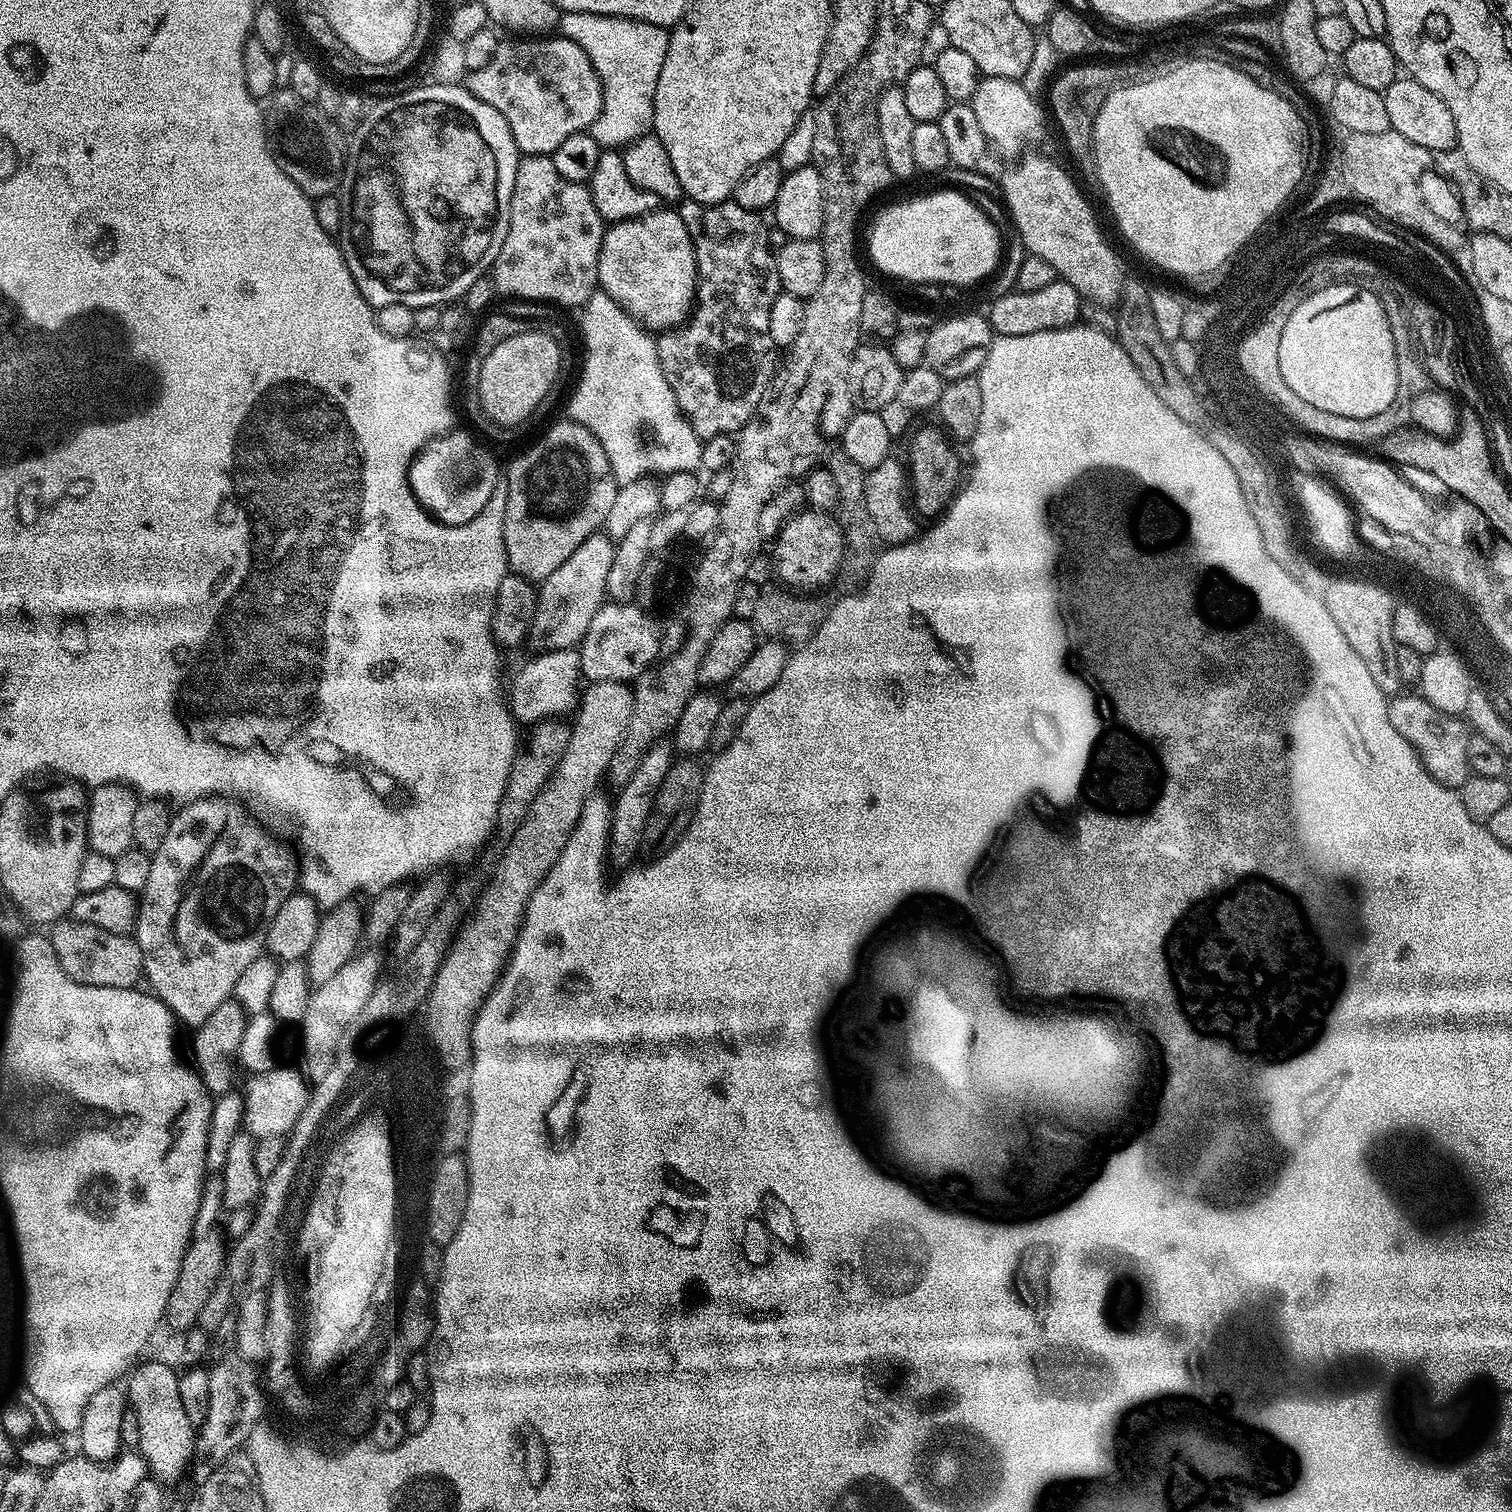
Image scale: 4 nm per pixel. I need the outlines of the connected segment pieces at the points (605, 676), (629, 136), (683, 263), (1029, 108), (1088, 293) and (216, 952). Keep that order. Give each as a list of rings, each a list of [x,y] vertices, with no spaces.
[[[605,602],[594,614],[590,630],[586,630],[578,645],[580,671],[585,681],[622,680],[635,681],[661,655],[660,632],[649,613],[635,602]]]
[[[564,12],[560,17],[558,32],[559,35],[578,42],[578,46],[582,46],[586,54],[590,54],[590,62],[594,62],[594,68],[604,87],[602,110],[590,129],[592,137],[599,142],[601,149],[620,150],[637,137],[649,135],[654,114],[652,95],[658,86],[658,74],[662,74],[662,62],[666,62],[669,29],[654,26],[650,22],[631,20],[625,16]]]
[[[664,211],[647,212],[645,216],[609,223],[604,229],[598,258],[599,287],[649,330],[667,330],[683,324],[688,319],[696,298],[696,255],[690,234],[679,211]]]
[[[997,76],[981,77],[970,103],[978,122],[981,123],[989,147],[1002,154],[1014,154],[1013,156],[1024,150],[1022,148],[1041,126],[1044,118],[1044,112],[1035,100],[1035,95],[1028,92],[1020,80]]]
[[[1036,152],[1026,155],[1021,155],[1004,176],[1004,200],[1021,242],[1031,255],[1050,262],[1057,277],[1074,286],[1079,296],[1115,305],[1126,276],[1123,271],[1120,273],[1120,260],[1115,250],[1104,241],[1087,198],[1062,165]]]
[[[224,798],[224,818],[222,824],[218,828],[218,832],[212,836],[212,840],[208,842],[208,846],[204,848],[204,852],[200,854],[200,858],[186,870],[186,874],[182,876],[182,880],[178,882],[178,890],[172,888],[176,886],[178,874],[172,872],[170,868],[164,868],[160,864],[155,864],[150,859],[150,876],[146,878],[146,886],[143,892],[138,896],[138,907],[136,909],[136,926],[134,929],[134,939],[136,948],[140,951],[140,967],[142,969],[143,979],[148,979],[147,987],[150,989],[151,995],[165,1005],[168,1012],[172,1014],[177,1021],[180,1020],[184,1024],[192,1024],[198,1026],[202,1021],[210,1016],[222,1004],[229,1003],[230,997],[235,993],[238,978],[242,976],[242,970],[246,970],[246,966],[250,966],[252,960],[257,959],[258,953],[262,948],[262,940],[259,935],[252,936],[261,931],[269,920],[274,918],[276,911],[282,906],[285,899],[294,892],[298,884],[298,860],[295,855],[292,856],[279,844],[275,835],[269,834],[237,801],[231,798]]]

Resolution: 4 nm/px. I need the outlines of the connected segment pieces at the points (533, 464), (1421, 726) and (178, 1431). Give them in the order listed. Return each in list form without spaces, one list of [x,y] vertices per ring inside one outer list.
[[[561,418],[553,428],[545,430],[541,440],[534,441],[528,449],[523,449],[519,453],[515,464],[506,468],[506,483],[508,489],[506,490],[506,514],[504,515],[504,545],[508,555],[508,567],[515,575],[525,576],[533,582],[543,582],[547,576],[554,574],[554,570],[558,570],[558,566],[562,566],[562,562],[566,562],[566,558],[570,558],[570,554],[574,554],[574,550],[578,550],[578,546],[582,546],[582,542],[587,536],[604,528],[604,519],[606,514],[610,514],[610,506],[614,506],[614,498],[618,489],[614,474],[611,472],[610,458],[602,446],[602,442],[597,436],[590,434],[590,430],[586,426],[575,424],[567,418]]]
[[[1397,694],[1388,700],[1388,713],[1394,730],[1401,732],[1416,747],[1424,768],[1436,781],[1447,788],[1463,788],[1470,775],[1469,725],[1460,716],[1440,712],[1419,694],[1404,695]]]
[[[154,1361],[136,1365],[128,1376],[128,1400],[126,1396],[126,1408],[132,1411],[132,1424],[136,1427],[134,1448],[143,1458],[151,1479],[169,1486],[188,1462],[188,1451],[194,1448],[194,1432],[188,1429],[188,1412],[180,1402],[174,1369]]]

